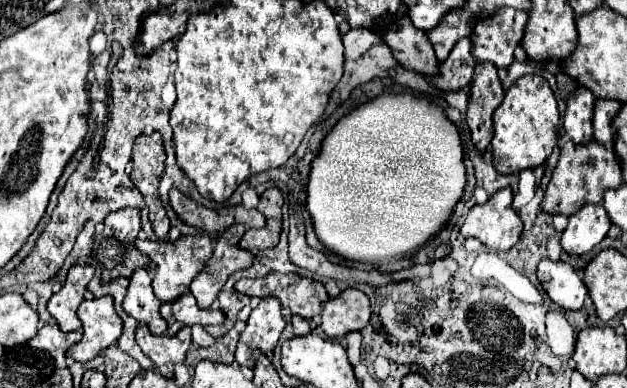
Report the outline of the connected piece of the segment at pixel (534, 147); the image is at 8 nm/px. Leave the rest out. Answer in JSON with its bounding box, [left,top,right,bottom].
[493,74,561,174]

